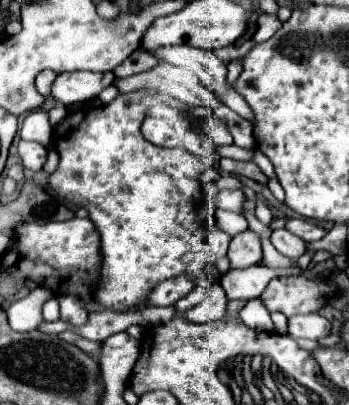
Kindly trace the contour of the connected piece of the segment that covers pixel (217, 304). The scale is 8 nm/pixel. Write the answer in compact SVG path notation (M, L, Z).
M219 283L211 285L205 299L195 305L193 309L189 309L187 313L179 313L181 317L185 317L191 323L209 323L209 321L219 321L219 319L227 319L227 297L225 291L221 289Z

